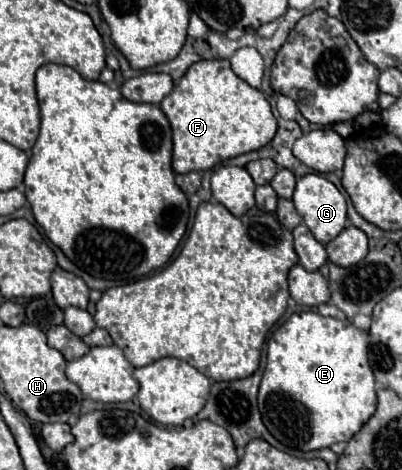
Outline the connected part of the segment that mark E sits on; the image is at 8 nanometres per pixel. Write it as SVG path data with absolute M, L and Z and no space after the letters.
M319 312L293 314L281 324L267 342L267 368L263 372L257 403L265 428L287 448L319 450L335 442L347 442L373 416L377 408L375 378L367 358L369 334L349 320L327 318Z

